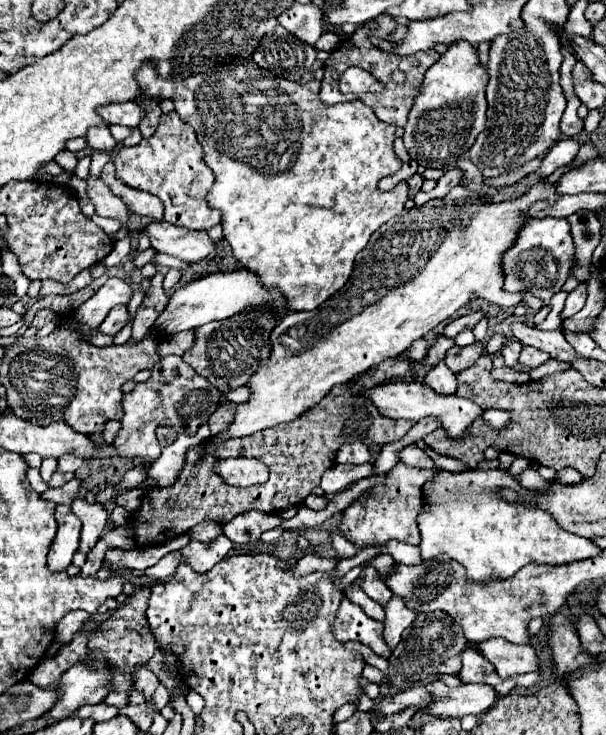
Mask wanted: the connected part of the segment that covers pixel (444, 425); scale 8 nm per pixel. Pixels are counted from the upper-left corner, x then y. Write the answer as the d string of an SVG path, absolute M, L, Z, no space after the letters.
M386 382L386 384L378 384L372 390L366 390L366 396L374 402L374 406L388 418L404 418L404 420L412 420L412 422L420 422L422 418L436 418L440 422L440 428L450 436L450 438L460 438L472 424L474 420L478 420L484 410L474 404L468 398L460 398L456 394L446 396L446 394L438 394L434 392L430 386L420 384L420 382Z

